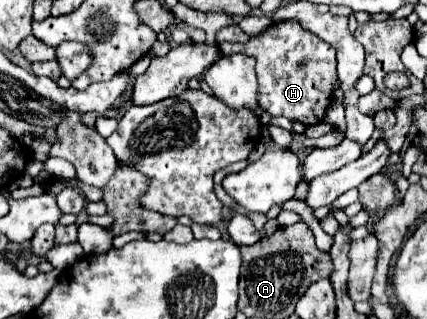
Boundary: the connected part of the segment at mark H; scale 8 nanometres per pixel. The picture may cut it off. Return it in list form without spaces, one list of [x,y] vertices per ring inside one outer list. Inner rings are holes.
[[[286,20],[276,26],[266,28],[262,34],[252,36],[244,44],[218,44],[222,54],[244,52],[258,60],[258,104],[272,116],[286,116],[288,120],[298,120],[306,126],[320,124],[332,104],[334,86],[338,82],[336,74],[336,52],[334,48],[306,32],[298,22]]]

